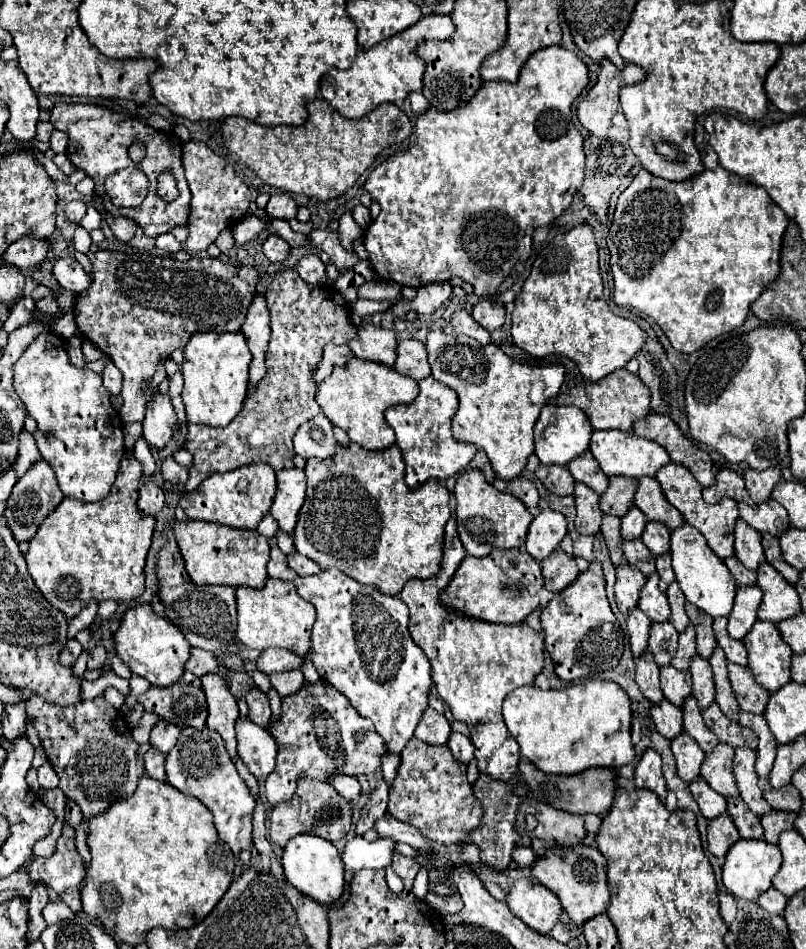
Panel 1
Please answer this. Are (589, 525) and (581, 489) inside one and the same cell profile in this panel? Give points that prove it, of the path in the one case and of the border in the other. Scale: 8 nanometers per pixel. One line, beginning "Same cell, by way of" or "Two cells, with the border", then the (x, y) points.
Same cell, by way of (588, 514), (590, 498)

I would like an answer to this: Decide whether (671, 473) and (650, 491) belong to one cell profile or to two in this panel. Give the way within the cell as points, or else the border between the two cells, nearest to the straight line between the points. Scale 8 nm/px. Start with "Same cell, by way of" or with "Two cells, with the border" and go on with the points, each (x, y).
Two cells, with the border (655, 477), (662, 487), (666, 500), (680, 511), (685, 523)

